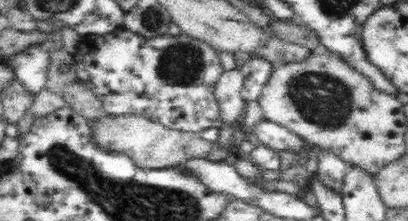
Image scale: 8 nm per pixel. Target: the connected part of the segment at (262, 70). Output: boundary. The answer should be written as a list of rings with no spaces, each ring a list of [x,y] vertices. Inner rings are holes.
[[[251,55],[246,58],[247,60],[243,58],[240,64],[240,68],[245,74],[244,98],[247,101],[258,100],[275,65],[258,55]]]

